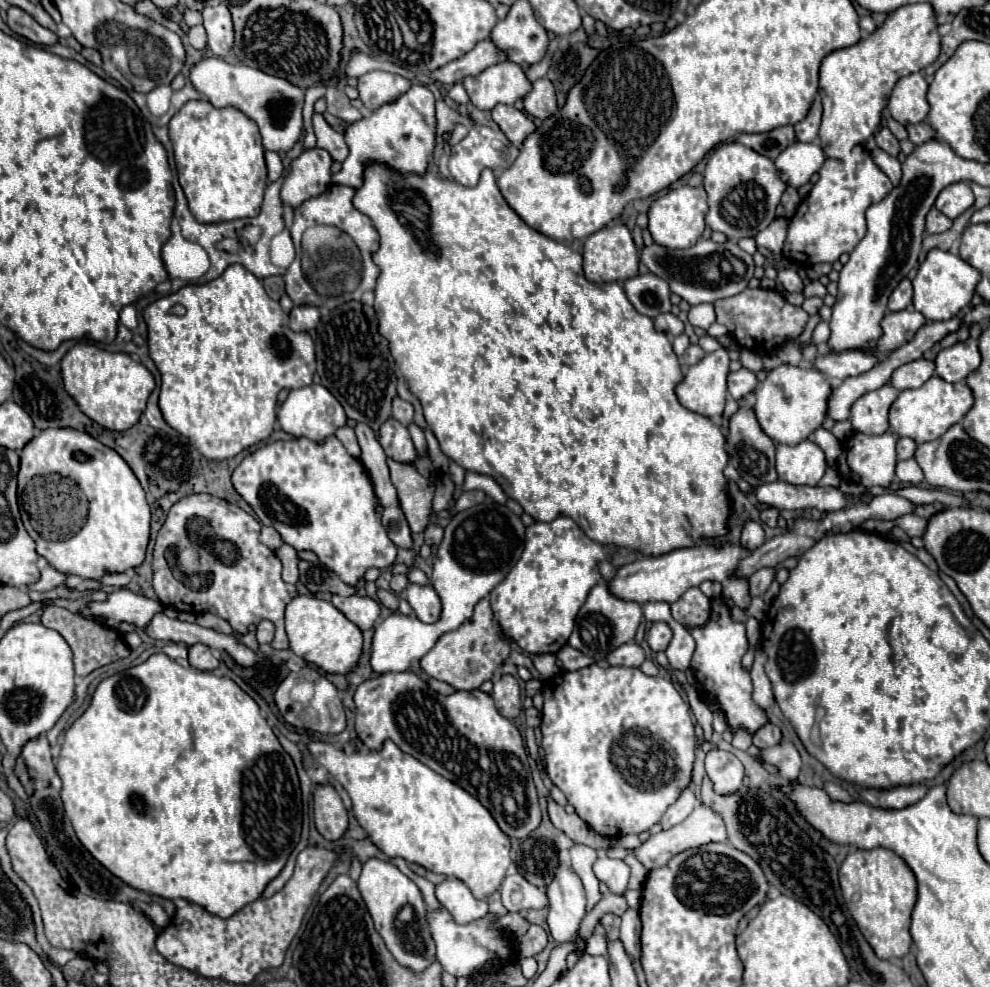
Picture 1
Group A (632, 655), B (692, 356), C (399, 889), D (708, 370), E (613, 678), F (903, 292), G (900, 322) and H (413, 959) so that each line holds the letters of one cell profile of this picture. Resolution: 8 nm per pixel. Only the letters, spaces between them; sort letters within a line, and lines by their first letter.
A
B
C H
D
E
F
G

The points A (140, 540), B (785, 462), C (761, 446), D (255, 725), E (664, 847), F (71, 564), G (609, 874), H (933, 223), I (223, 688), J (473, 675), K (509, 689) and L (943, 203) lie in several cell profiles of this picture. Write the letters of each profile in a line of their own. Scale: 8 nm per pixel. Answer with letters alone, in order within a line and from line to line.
A F
B
C
D I
E
G
H
J
K
L

